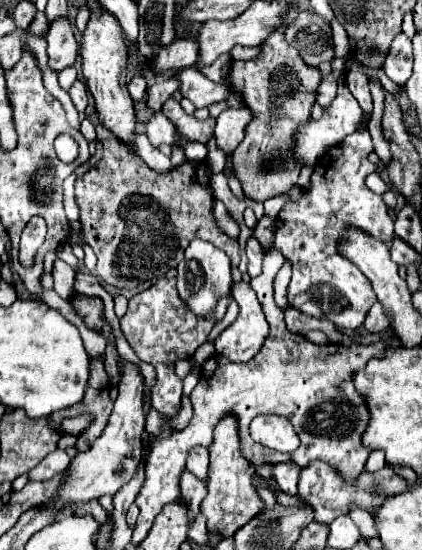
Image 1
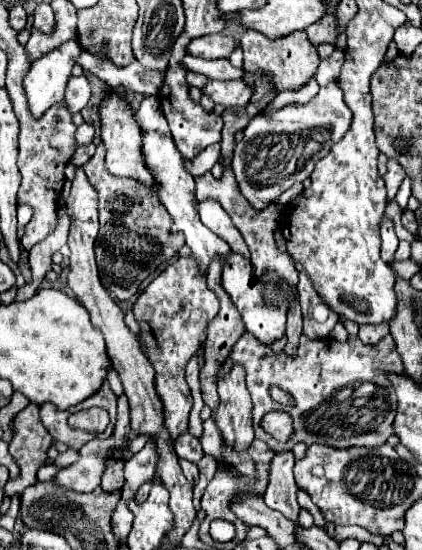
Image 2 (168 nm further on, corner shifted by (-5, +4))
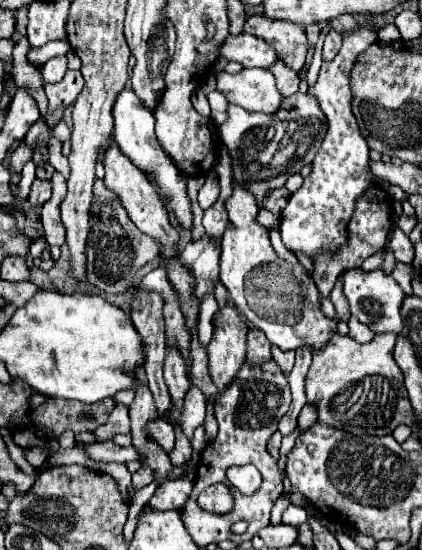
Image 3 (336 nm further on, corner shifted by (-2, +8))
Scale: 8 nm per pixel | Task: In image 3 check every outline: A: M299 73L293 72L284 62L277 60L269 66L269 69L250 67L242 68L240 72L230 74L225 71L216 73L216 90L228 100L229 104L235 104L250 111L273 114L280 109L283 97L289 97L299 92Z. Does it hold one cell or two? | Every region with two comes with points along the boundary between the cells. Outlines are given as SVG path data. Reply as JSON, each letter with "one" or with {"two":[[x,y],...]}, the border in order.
{"A":{"two":[[269,68],[277,89],[283,96]]}}

